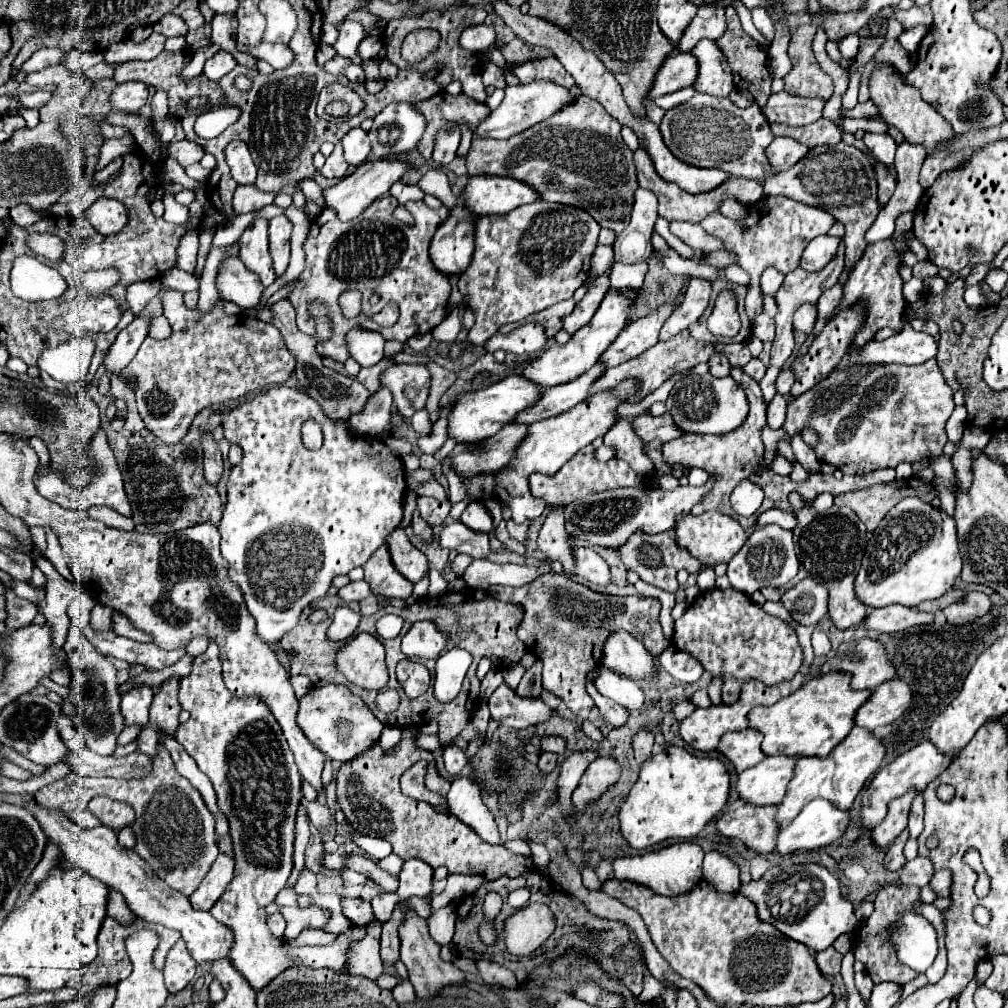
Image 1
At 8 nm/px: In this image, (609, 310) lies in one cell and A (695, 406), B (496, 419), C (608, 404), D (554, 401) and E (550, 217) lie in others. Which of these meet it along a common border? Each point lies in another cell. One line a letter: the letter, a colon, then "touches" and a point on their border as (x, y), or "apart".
A: apart
B: touches (531, 381)
C: apart
D: touches (573, 379)
E: apart

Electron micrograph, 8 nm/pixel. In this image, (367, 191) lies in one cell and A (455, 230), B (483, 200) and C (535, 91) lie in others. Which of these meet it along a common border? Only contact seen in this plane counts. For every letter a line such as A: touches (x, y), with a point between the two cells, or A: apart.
A: apart
B: apart
C: apart

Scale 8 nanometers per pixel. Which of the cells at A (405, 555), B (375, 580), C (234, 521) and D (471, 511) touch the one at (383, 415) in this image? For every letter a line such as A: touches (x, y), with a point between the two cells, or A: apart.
A: apart
B: apart
C: touches (364, 435)
D: apart

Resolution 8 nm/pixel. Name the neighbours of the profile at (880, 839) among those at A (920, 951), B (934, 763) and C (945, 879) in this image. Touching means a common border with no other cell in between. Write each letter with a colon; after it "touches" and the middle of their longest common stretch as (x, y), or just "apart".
A: apart
B: touches (891, 801)
C: apart

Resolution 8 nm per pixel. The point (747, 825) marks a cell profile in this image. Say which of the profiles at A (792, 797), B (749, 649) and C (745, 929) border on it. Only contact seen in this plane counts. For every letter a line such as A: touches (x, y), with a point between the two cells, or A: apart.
A: touches (774, 817)
B: apart
C: apart

